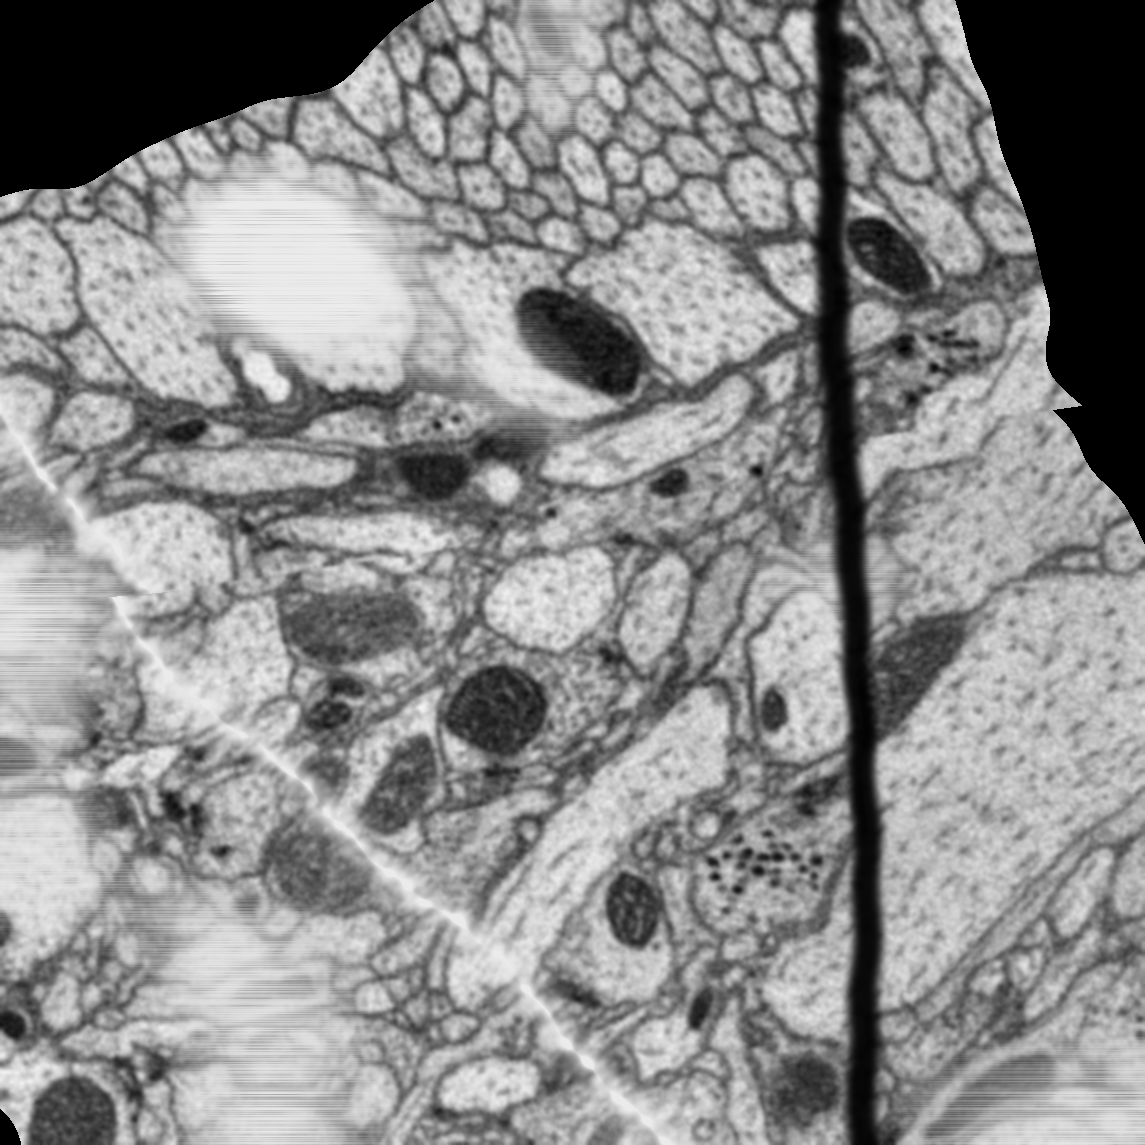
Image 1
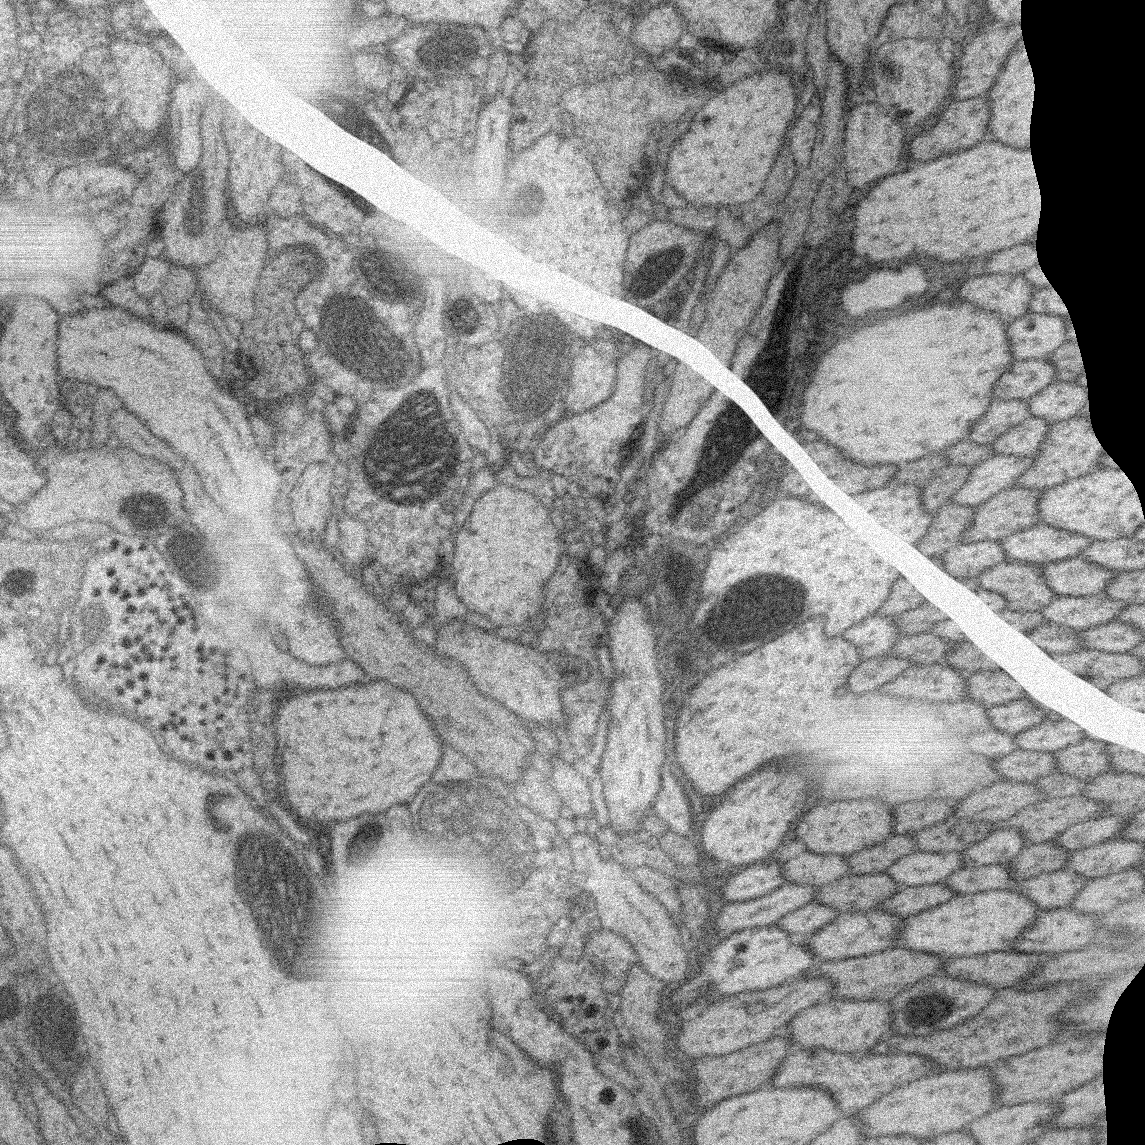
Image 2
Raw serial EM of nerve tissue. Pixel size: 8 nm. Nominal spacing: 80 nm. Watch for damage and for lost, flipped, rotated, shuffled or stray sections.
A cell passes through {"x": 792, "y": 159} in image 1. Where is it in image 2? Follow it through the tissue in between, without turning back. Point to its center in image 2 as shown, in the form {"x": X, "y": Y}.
{"x": 878, "y": 859}

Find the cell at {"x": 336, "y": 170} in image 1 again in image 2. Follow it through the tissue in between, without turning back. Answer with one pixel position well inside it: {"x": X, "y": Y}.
{"x": 1024, "y": 440}

